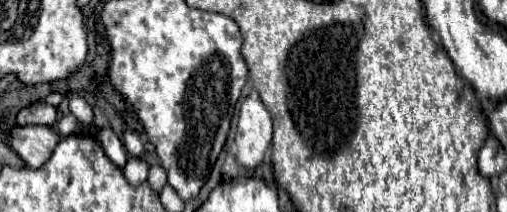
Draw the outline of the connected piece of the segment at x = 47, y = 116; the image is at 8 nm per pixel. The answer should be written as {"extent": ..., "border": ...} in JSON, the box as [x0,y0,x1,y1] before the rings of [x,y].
{"extent":[17,102,57,126],"border":[[[33,102],[17,112],[17,124],[21,126],[29,126],[29,124],[53,126],[55,120],[57,120],[57,110],[45,102]]]}

